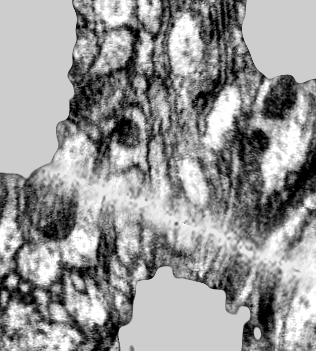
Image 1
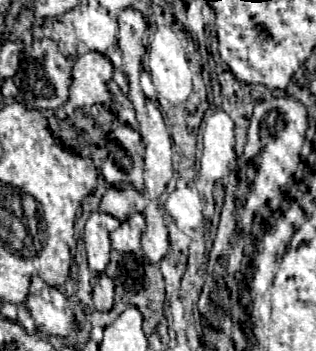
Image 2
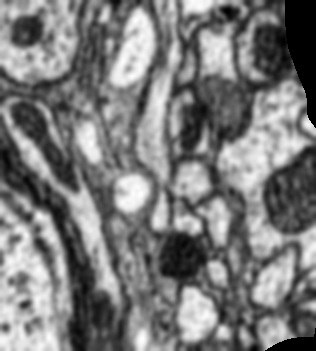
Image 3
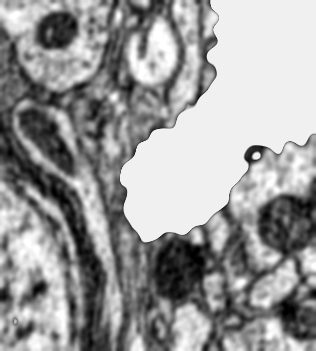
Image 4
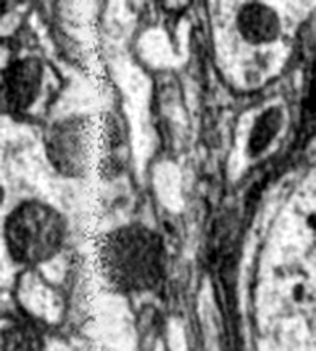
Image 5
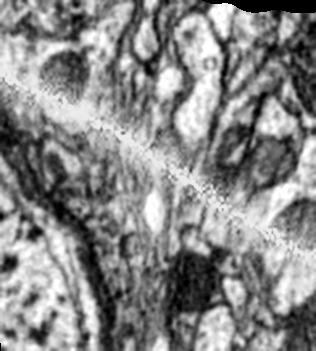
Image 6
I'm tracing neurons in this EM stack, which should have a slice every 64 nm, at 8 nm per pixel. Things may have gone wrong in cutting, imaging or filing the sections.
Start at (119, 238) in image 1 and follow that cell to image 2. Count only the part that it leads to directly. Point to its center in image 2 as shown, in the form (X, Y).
(98, 227)

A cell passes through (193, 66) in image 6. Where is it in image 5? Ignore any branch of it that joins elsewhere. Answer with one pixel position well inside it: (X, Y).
(127, 3)

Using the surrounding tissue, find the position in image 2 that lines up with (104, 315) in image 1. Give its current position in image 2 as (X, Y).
(72, 329)

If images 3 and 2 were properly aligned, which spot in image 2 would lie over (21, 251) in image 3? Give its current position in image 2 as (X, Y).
(298, 254)

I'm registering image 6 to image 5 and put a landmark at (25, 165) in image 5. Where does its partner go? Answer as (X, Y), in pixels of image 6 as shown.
(315, 169)

